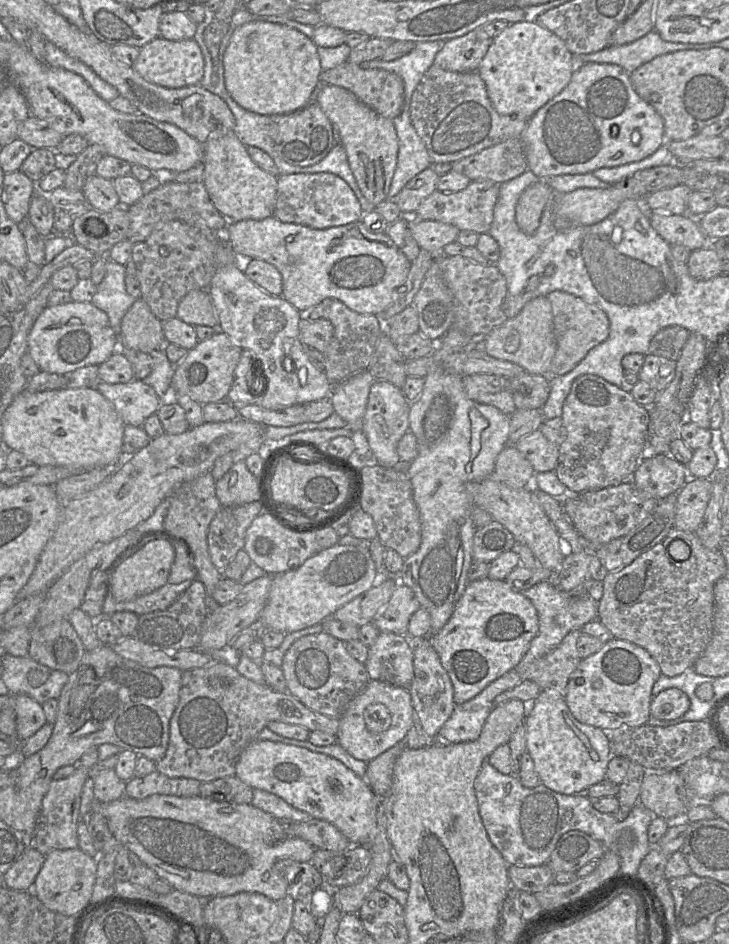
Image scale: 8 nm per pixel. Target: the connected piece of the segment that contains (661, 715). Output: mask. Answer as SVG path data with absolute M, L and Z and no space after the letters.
M678 688L661 691L650 703L650 714L659 720L675 720L690 708L688 696Z

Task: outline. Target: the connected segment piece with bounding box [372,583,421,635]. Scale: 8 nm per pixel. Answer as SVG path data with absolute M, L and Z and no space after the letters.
M398 583L385 607L374 617L373 624L380 632L407 635L410 617L421 607L414 591Z

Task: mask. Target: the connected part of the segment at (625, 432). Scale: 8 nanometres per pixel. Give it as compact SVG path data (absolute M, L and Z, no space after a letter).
M586 374L572 384L562 409L566 439L559 446L555 473L569 493L583 493L617 486L629 480L647 455L649 408L639 405L628 393L603 378Z

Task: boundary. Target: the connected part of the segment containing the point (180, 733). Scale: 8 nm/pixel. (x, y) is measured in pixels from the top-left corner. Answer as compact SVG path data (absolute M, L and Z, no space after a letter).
M225 662L183 671L179 702L169 725L169 742L165 755L156 762L156 770L171 778L191 778L200 782L210 782L227 776L235 776L236 763L244 748L257 739L261 730L270 721L299 725L307 730L322 731L336 736L339 718L329 717L306 707L290 693L279 693L266 684L258 684Z

